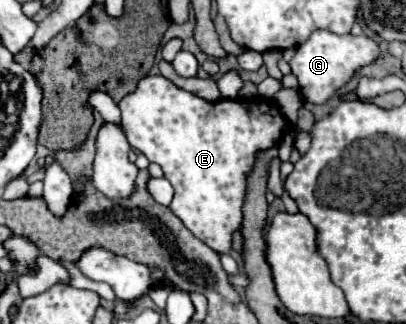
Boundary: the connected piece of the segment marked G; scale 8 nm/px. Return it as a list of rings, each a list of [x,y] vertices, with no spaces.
[[[314,32],[304,44],[298,46],[294,58],[290,60],[292,74],[300,82],[300,92],[306,102],[312,104],[324,104],[328,102],[340,88],[344,88],[352,76],[368,64],[374,64],[382,58],[382,50],[376,40],[360,34],[346,34],[346,36],[336,36],[334,32]]]

